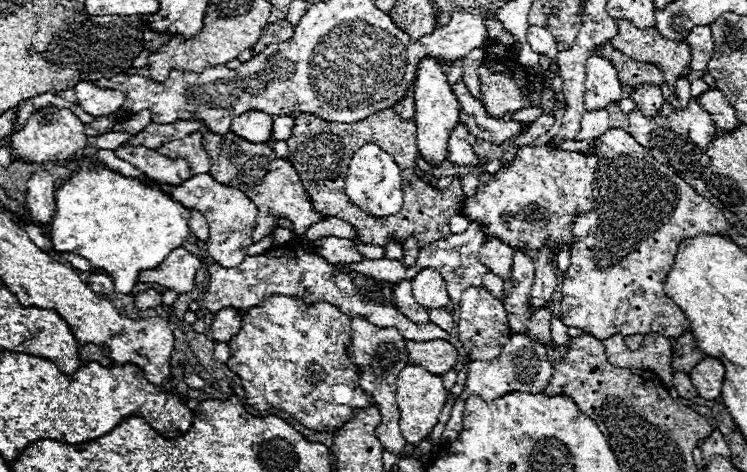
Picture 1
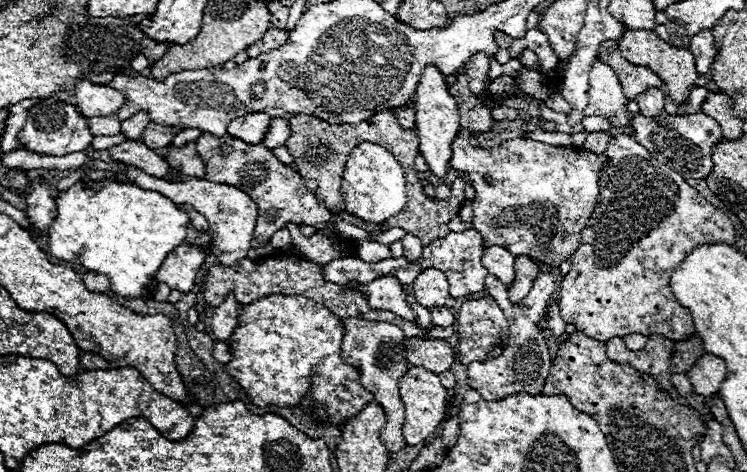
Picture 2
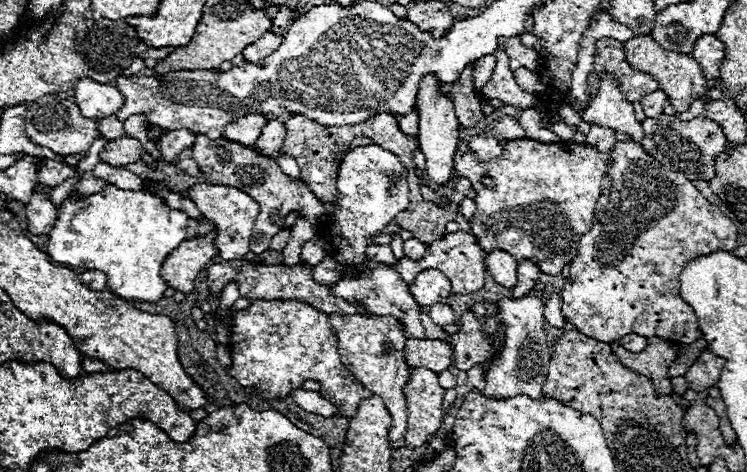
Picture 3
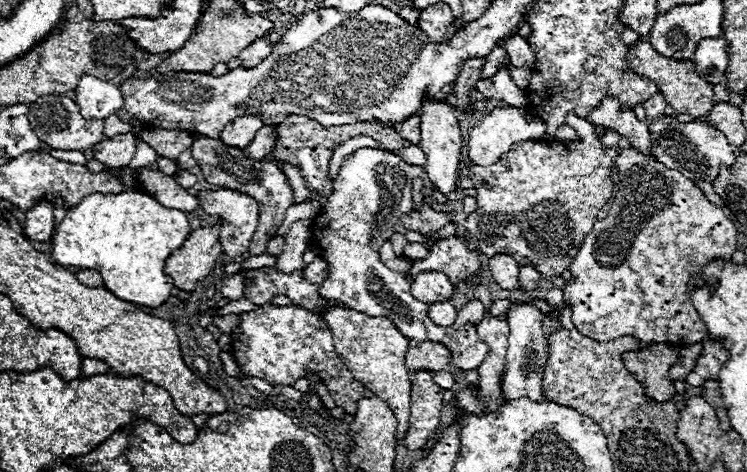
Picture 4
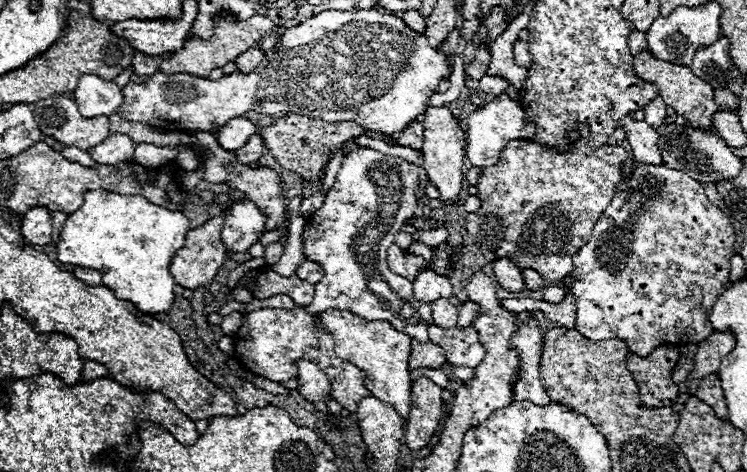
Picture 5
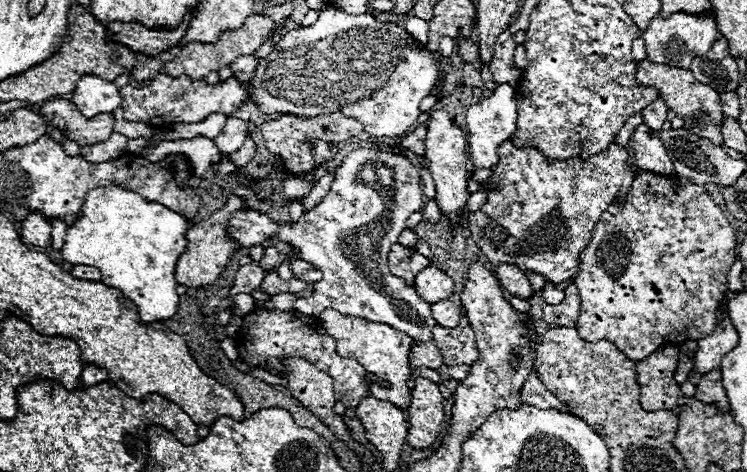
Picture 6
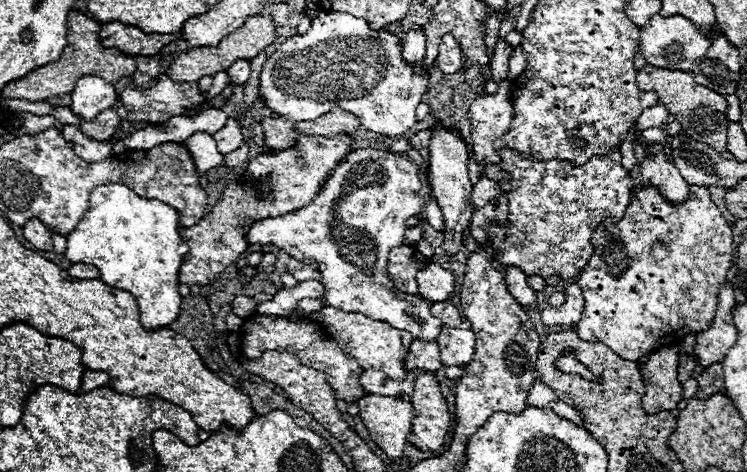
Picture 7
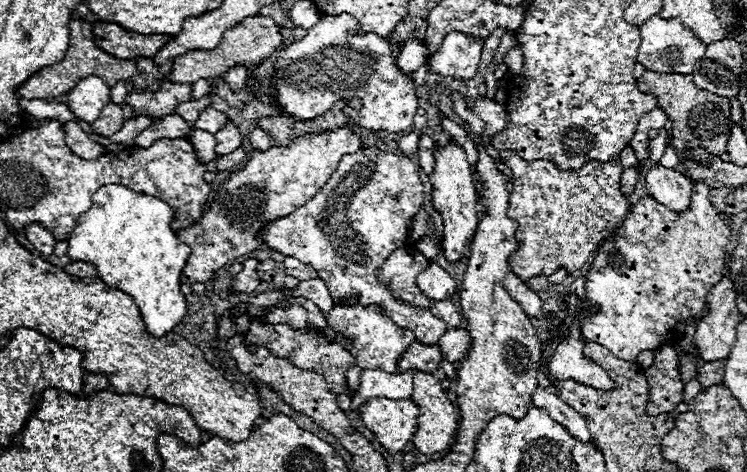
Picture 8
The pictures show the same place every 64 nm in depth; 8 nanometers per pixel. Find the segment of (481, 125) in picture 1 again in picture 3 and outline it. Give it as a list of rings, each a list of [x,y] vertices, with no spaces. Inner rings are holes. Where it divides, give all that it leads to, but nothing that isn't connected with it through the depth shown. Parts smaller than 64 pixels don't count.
[[[468,64],[458,80],[452,84],[450,96],[456,106],[456,116],[464,128],[474,128],[484,118],[480,98],[472,86],[472,64]]]

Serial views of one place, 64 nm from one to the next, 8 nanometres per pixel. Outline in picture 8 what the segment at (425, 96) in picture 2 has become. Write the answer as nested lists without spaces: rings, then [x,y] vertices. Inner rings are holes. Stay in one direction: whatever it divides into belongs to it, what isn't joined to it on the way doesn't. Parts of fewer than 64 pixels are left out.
[[[448,140],[444,146],[436,144],[434,148],[434,172],[430,174],[432,182],[432,200],[434,208],[442,214],[444,220],[444,256],[448,262],[460,260],[468,254],[468,244],[478,226],[478,196],[474,190],[474,178],[470,172],[470,164],[466,160],[466,152],[462,146]]]

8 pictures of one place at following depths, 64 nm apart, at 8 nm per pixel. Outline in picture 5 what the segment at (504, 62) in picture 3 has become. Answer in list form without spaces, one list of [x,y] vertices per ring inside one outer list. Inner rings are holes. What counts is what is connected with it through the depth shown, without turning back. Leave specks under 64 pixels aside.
[[[482,76],[478,84],[480,84],[480,90],[488,96],[500,96],[500,92],[510,92],[510,98],[518,100],[518,90],[502,76]]]

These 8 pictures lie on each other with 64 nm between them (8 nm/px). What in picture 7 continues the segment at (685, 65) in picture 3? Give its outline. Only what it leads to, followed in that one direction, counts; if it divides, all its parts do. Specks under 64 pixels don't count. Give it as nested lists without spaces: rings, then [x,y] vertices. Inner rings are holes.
[[[646,64],[642,70],[638,70],[636,84],[642,90],[654,90],[658,94],[658,100],[668,108],[670,114],[676,116],[676,120],[682,124],[682,132],[686,136],[692,136],[700,142],[710,144],[714,150],[724,152],[724,148],[726,148],[726,126],[728,126],[724,96],[712,92],[710,88],[706,88],[702,84],[696,84],[692,72],[666,70],[666,68],[658,68],[652,64]]]

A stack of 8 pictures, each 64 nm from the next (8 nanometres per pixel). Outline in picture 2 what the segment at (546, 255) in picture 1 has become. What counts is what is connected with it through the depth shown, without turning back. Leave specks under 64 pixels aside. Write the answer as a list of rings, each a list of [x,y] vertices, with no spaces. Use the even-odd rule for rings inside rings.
[[[540,270],[534,286],[530,290],[530,294],[526,296],[526,300],[522,300],[522,304],[512,306],[508,300],[508,294],[502,292],[502,282],[488,274],[486,276],[486,290],[488,294],[498,302],[498,306],[502,308],[502,312],[506,314],[508,322],[510,322],[510,334],[508,340],[504,344],[504,350],[498,358],[488,360],[488,362],[474,362],[468,366],[468,384],[472,390],[478,390],[488,402],[490,400],[500,400],[518,392],[526,392],[530,396],[538,396],[542,394],[542,386],[550,374],[550,354],[548,354],[548,344],[544,334],[538,330],[536,322],[540,320],[540,316],[546,312],[548,304],[552,302],[550,298],[556,292],[556,282],[550,270]]]

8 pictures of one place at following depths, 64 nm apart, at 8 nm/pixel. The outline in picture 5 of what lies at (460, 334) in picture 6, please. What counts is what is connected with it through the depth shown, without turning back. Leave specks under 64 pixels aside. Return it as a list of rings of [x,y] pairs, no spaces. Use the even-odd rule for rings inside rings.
[[[429,324],[428,333],[432,342],[440,344],[446,350],[446,358],[454,366],[476,368],[486,356],[486,348],[478,342],[472,326],[460,328],[458,334],[450,334],[450,330],[446,328]]]

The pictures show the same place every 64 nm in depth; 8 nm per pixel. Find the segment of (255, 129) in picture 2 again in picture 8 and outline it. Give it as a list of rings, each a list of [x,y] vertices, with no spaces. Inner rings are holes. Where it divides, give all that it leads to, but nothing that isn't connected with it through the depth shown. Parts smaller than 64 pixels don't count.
[[[226,122],[226,126],[222,130],[218,130],[216,134],[216,154],[222,156],[222,154],[230,154],[234,152],[236,148],[242,146],[242,134],[240,130],[236,128],[234,122]]]

